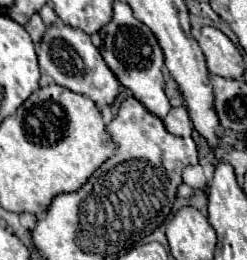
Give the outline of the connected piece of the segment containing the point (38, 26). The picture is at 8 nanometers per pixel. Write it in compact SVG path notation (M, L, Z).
M40 16L30 18L30 22L28 22L24 28L30 32L30 36L32 36L32 42L34 42L34 44L38 44L38 42L42 40L44 32L46 32L46 26L44 26L44 22L40 20Z

